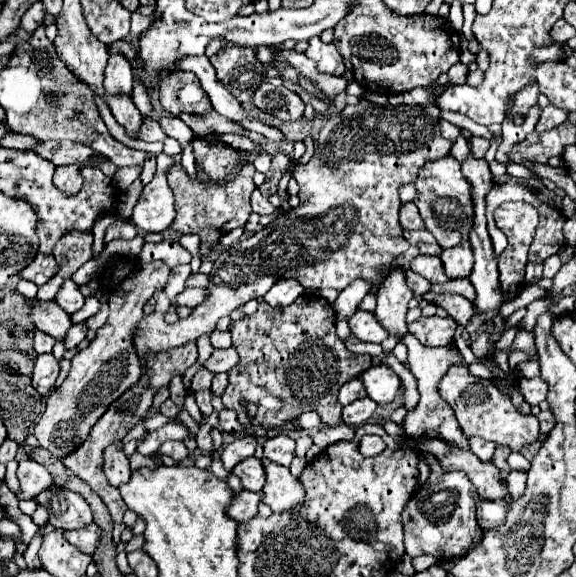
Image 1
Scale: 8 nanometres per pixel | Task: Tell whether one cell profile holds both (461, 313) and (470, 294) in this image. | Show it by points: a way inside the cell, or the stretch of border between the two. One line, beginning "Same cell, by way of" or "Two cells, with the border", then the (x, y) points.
Two cells, with the border (431, 290), (436, 293), (455, 293), (458, 295), (462, 295), (462, 297), (466, 297), (468, 301), (473, 302)

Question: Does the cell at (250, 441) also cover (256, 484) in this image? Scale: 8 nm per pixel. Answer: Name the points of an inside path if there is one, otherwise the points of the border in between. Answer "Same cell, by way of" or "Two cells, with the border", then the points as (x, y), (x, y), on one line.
Two cells, with the border (231, 472), (232, 469), (238, 463), (240, 463), (240, 461), (249, 459), (250, 457), (255, 457)

